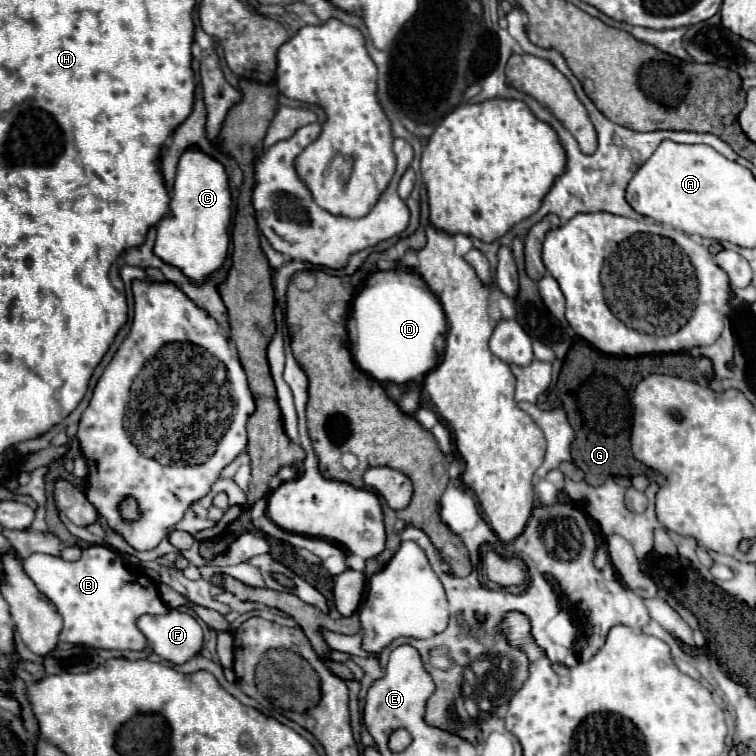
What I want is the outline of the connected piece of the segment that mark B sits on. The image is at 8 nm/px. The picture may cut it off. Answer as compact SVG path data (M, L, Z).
M106 545L89 546L82 551L79 561L73 563L53 555L31 555L23 559L23 571L63 617L59 639L65 643L95 649L143 651L147 639L139 631L137 619L145 613L165 615L169 611L159 593L155 593L155 583L127 571L122 556Z

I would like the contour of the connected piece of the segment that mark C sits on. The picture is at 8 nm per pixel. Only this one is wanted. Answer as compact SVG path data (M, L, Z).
M195 147L187 149L177 165L169 215L157 223L155 255L161 257L165 263L179 267L193 281L201 283L207 279L209 273L219 269L227 257L229 219L231 193L223 165Z

